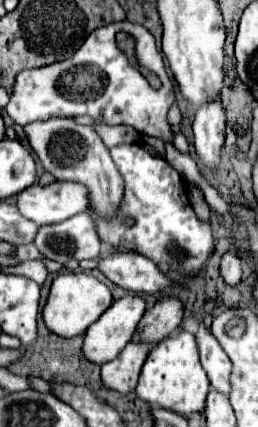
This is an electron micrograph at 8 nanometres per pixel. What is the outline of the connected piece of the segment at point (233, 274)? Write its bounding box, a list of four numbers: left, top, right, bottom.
[220,251,242,285]

